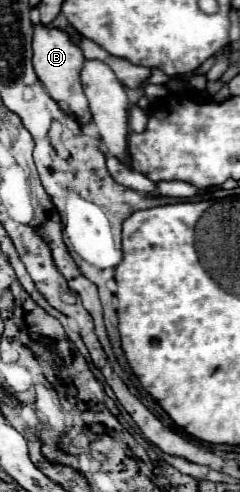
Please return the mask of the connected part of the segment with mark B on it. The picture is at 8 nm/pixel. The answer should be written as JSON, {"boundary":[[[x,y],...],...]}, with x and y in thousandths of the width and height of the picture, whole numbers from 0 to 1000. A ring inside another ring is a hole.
{"boundary":[[[158,47],[142,59],[133,100],[142,100],[142,120],[133,120],[142,144],[150,144],[158,161],[192,173],[217,201],[275,205],[292,213],[292,226],[325,238],[325,246],[367,250],[383,238],[367,226],[367,201],[333,173],[333,140],[350,128],[350,112],[342,112],[342,100],[300,83],[292,67],[242,59],[242,55],[192,55],[192,51]]]}

